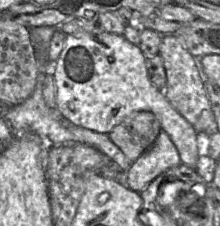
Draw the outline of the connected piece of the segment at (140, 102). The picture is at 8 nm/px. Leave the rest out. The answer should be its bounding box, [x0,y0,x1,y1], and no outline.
[51,32,203,169]

